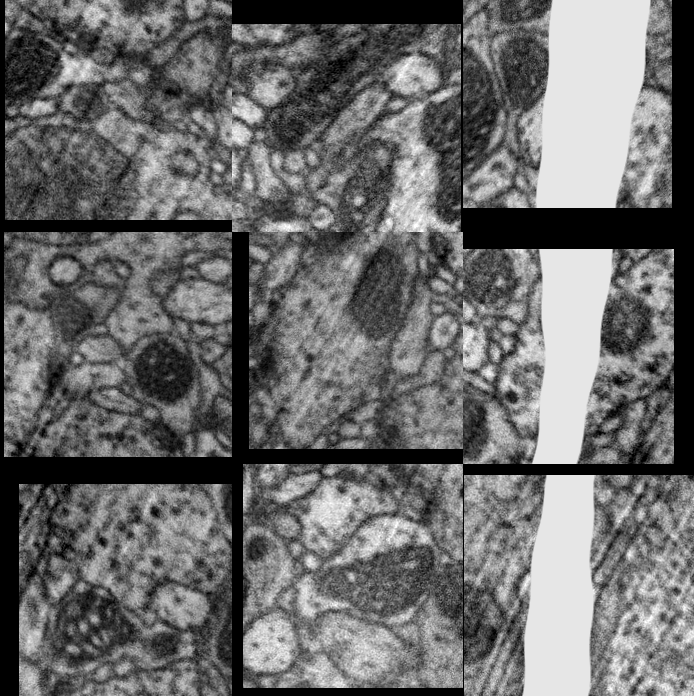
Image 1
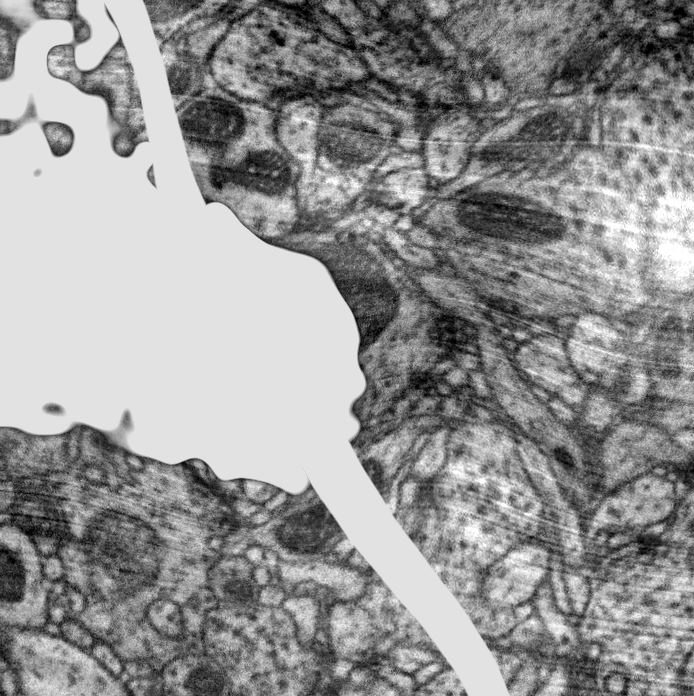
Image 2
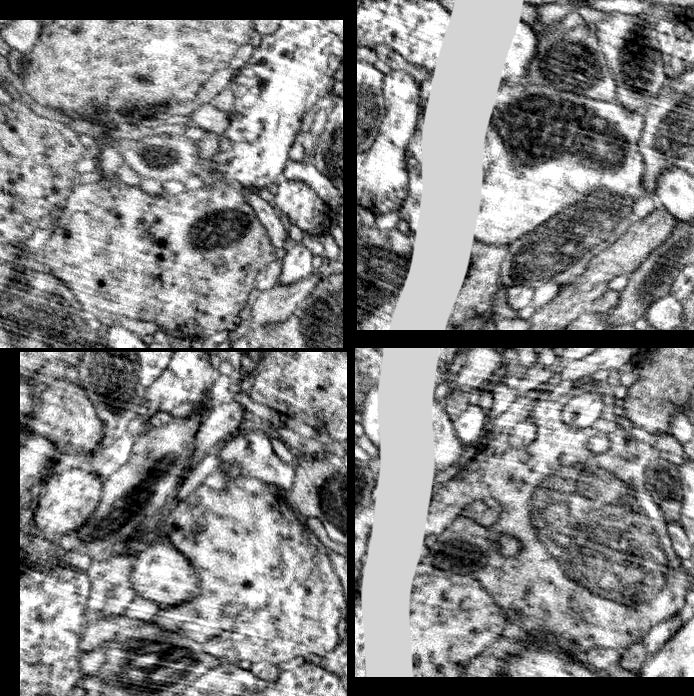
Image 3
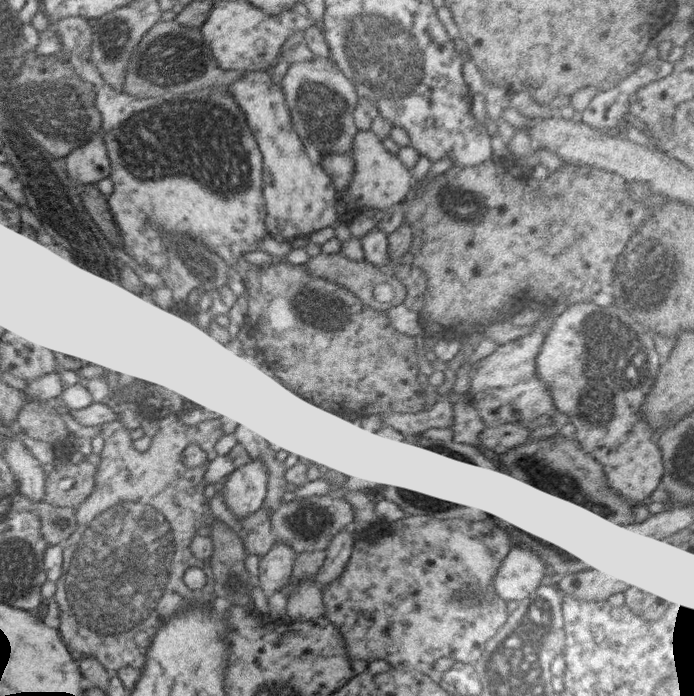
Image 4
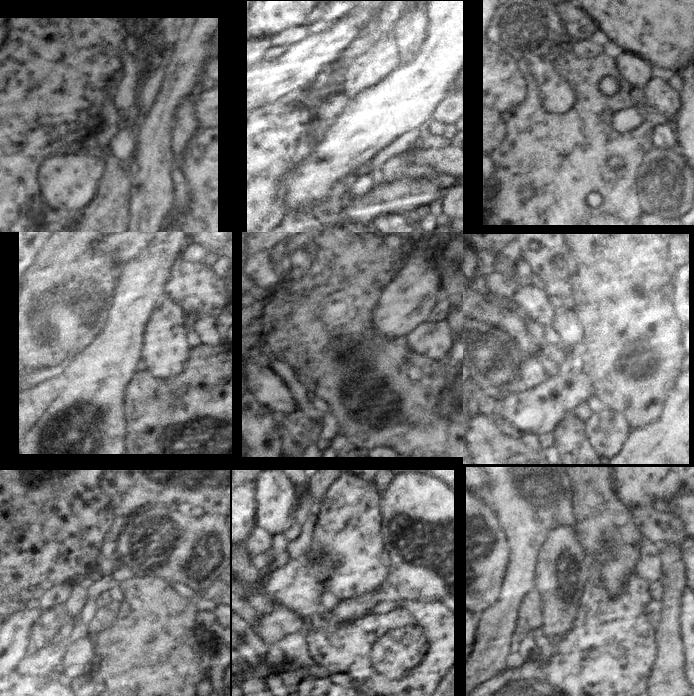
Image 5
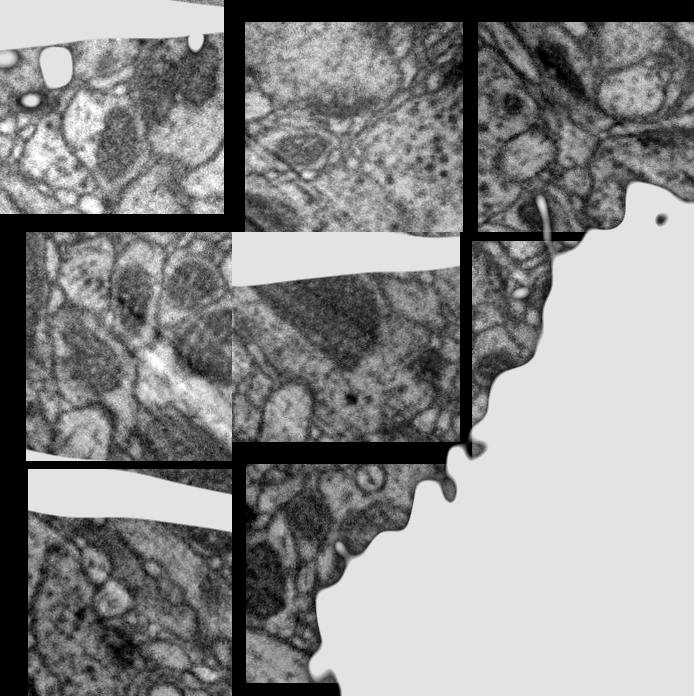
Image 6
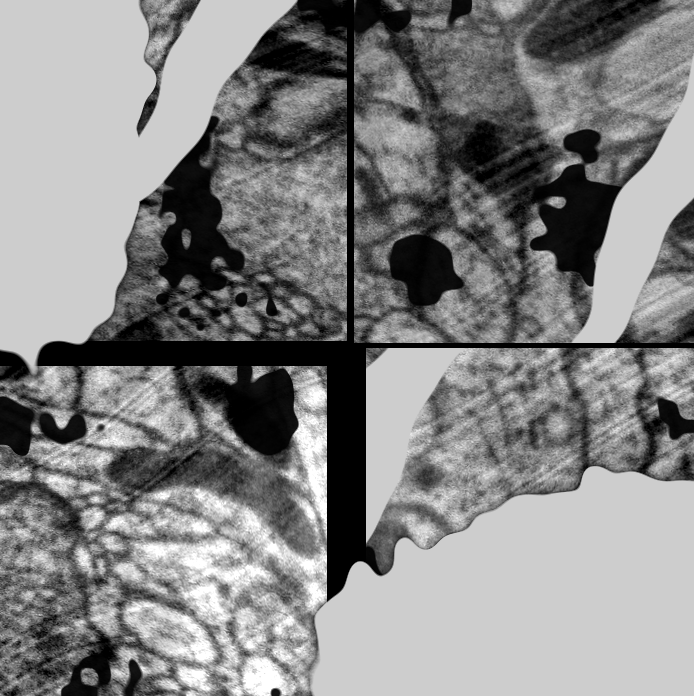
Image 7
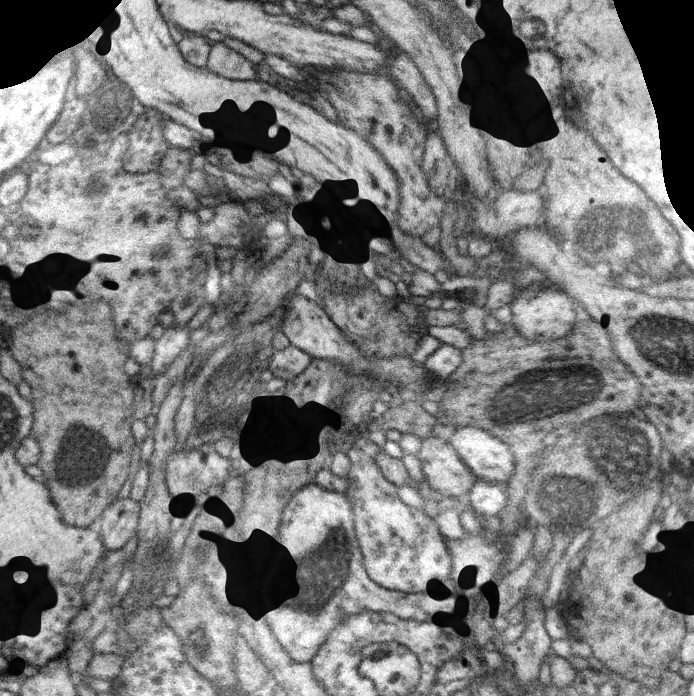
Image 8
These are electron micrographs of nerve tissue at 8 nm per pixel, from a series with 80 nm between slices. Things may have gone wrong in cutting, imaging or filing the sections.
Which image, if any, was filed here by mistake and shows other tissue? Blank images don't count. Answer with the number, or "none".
7

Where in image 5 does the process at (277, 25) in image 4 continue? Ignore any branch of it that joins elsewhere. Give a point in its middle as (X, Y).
(349, 650)

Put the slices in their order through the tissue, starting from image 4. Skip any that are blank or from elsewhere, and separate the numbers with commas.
4, 1, 3, 6, 2, 5, 8

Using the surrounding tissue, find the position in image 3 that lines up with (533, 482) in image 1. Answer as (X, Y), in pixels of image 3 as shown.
(150, 200)

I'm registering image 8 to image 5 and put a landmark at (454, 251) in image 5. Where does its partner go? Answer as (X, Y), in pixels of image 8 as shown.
(256, 279)

